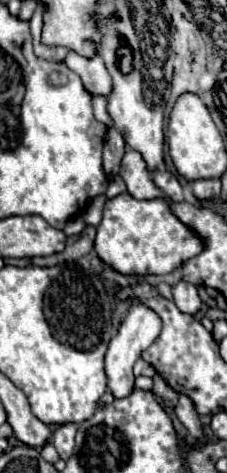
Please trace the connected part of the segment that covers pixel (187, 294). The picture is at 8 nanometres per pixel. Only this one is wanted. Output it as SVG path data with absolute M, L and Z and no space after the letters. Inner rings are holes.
M180 280L180 282L172 288L172 292L174 292L174 304L178 306L180 312L184 312L184 314L196 314L196 312L200 310L202 300L200 300L198 290L196 290L194 284Z

